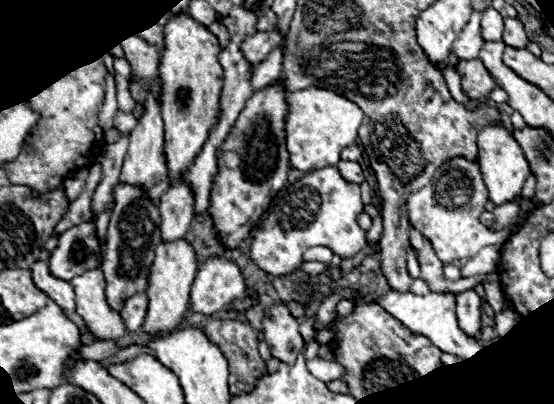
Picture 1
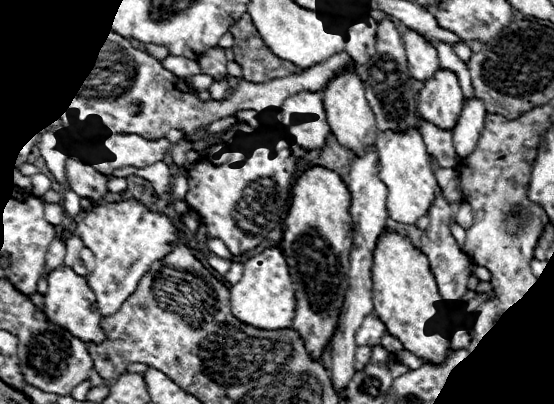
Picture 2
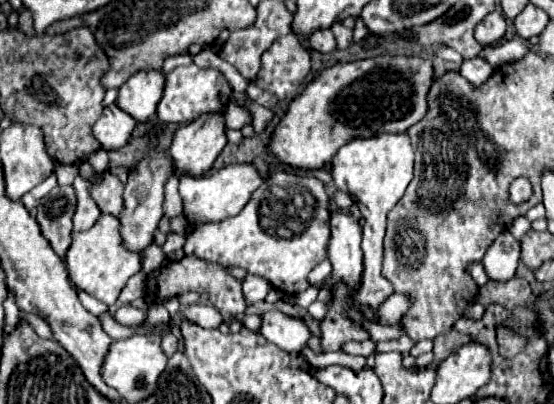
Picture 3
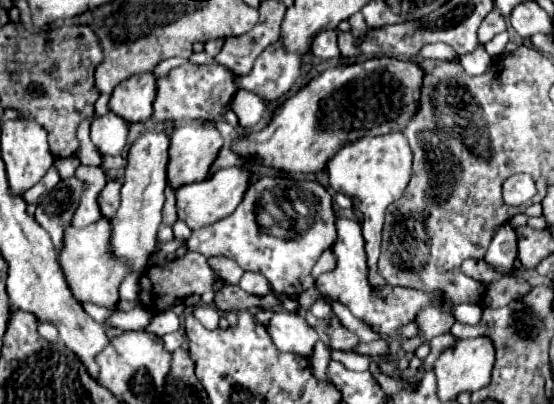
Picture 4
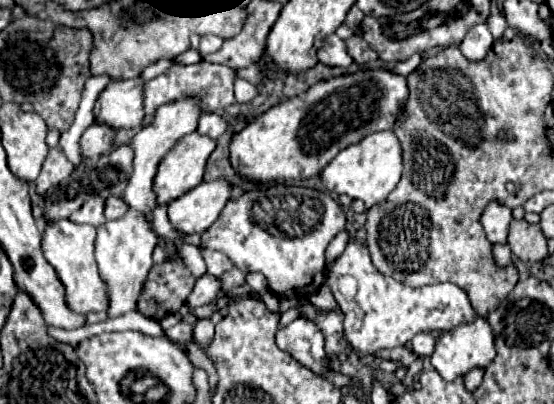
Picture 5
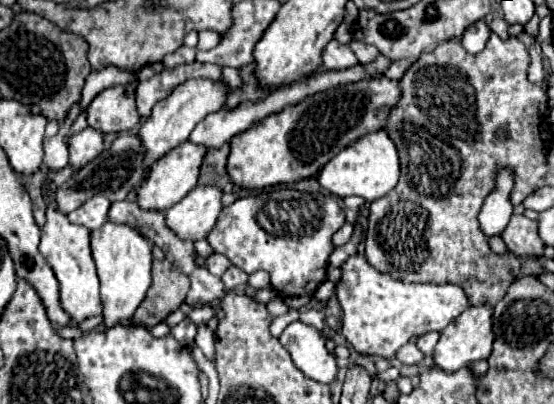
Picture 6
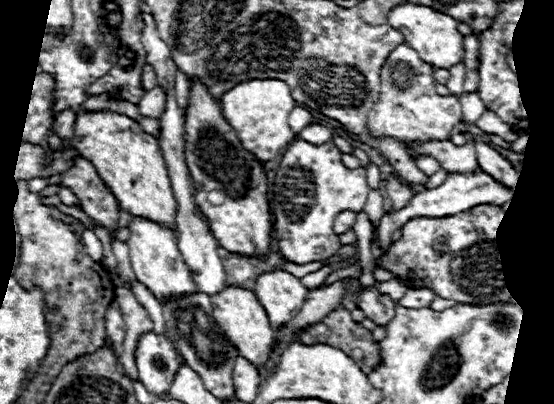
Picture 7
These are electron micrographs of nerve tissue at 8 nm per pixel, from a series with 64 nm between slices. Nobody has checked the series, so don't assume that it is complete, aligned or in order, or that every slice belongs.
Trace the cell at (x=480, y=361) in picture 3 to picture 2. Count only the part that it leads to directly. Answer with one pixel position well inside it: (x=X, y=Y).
(x=70, y=305)

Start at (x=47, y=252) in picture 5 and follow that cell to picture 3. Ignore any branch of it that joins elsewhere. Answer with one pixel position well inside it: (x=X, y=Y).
(x=97, y=263)

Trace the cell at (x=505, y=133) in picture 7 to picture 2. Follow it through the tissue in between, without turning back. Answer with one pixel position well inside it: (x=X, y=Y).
(x=52, y=213)

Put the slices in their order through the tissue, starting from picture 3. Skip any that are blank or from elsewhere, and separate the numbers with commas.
3, 4, 5, 6, 2, 7, 1

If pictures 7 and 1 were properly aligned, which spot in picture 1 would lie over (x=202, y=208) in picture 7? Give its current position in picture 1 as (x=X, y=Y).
(x=217, y=157)

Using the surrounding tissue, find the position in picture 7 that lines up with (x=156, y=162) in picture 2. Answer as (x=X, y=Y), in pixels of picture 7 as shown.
(x=405, y=201)

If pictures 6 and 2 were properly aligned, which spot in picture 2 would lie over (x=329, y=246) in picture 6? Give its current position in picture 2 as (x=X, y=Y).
(x=213, y=224)

